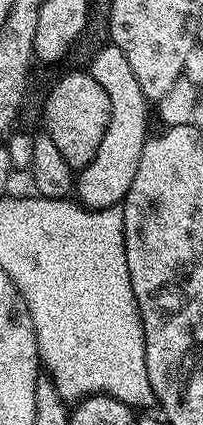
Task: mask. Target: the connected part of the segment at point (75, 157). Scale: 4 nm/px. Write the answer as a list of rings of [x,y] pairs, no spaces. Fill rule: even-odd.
[[[89,71],[66,73],[51,87],[50,94],[46,97],[46,110],[43,111],[42,117],[46,120],[44,132],[52,139],[52,143],[56,143],[60,155],[64,155],[64,163],[68,163],[75,171],[81,171],[85,165],[92,163],[96,150],[100,148],[100,139],[104,139],[104,131],[108,131],[110,118],[108,95],[104,92],[104,87],[96,83],[96,79]]]

